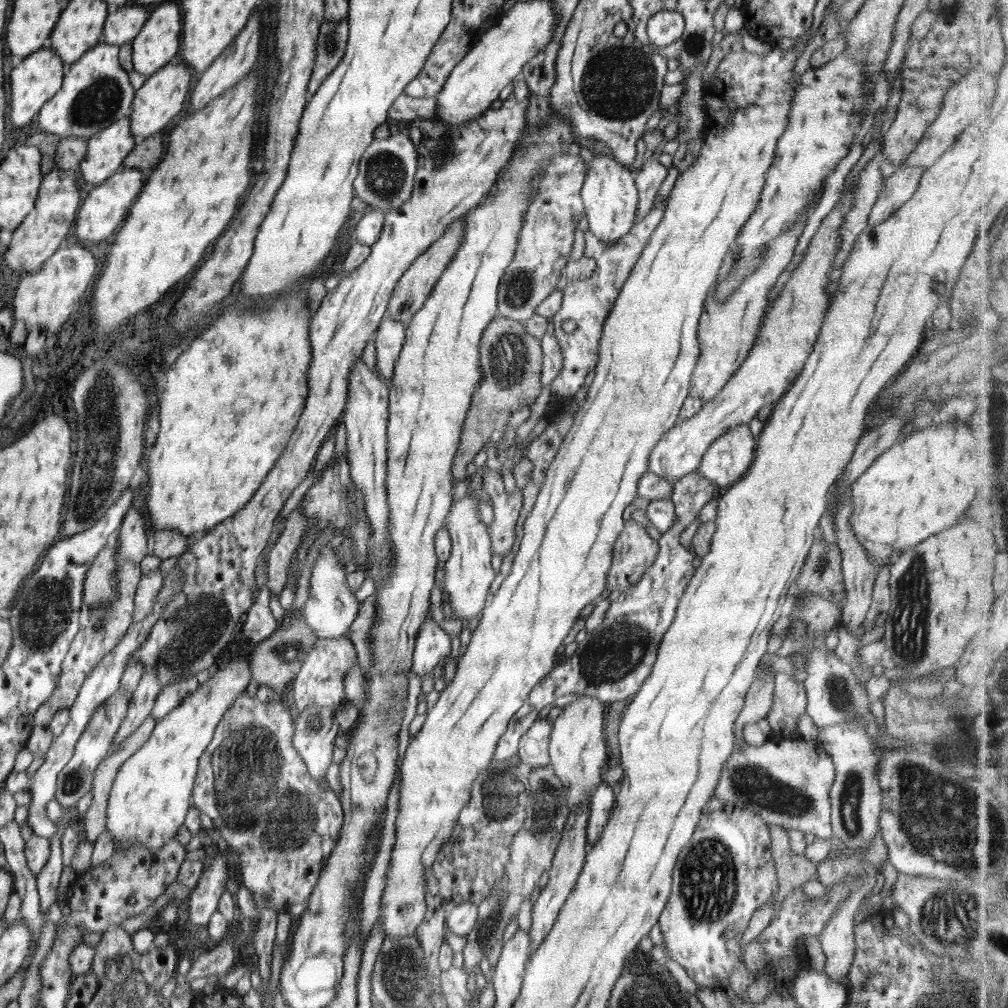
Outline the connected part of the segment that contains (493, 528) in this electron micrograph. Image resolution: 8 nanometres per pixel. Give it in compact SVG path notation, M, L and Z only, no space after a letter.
M490 469L485 470L482 478L483 488L493 502L494 521L487 525L494 558L500 560L514 544L514 525L522 508L525 497L522 490L506 493L503 489L503 476Z

